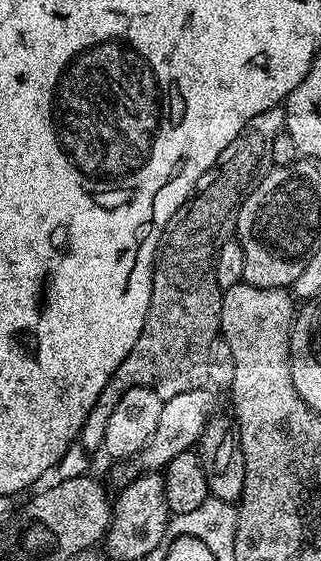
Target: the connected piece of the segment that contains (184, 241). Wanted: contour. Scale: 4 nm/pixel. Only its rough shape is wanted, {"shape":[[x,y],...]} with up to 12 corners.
{"shape":[[286,110],[260,111],[200,175],[154,255],[140,339],[88,411],[102,449],[129,389],[201,389],[220,337],[214,264],[271,168]]}

